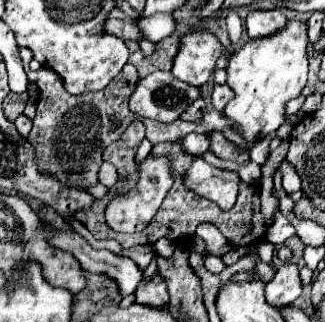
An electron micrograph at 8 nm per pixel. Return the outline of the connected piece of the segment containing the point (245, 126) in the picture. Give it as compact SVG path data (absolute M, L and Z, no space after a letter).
M289 19L279 33L273 33L271 37L259 37L247 41L233 57L229 59L227 65L227 85L235 91L235 99L231 99L225 107L225 115L243 131L243 137L247 141L257 141L257 135L269 135L273 133L283 121L285 121L285 103L301 93L301 89L307 83L307 73L309 73L309 57L307 57L307 47L309 47L309 37L307 37L307 23L299 19Z

